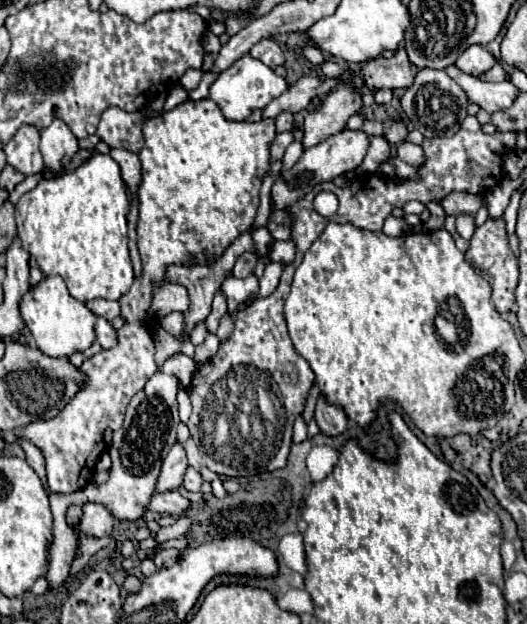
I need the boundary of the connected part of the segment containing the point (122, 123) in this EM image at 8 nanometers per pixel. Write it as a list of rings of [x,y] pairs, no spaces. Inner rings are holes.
[[[108,107],[102,113],[96,135],[108,147],[122,147],[138,153],[142,149],[142,123],[144,117],[140,111],[126,113],[118,107]]]

